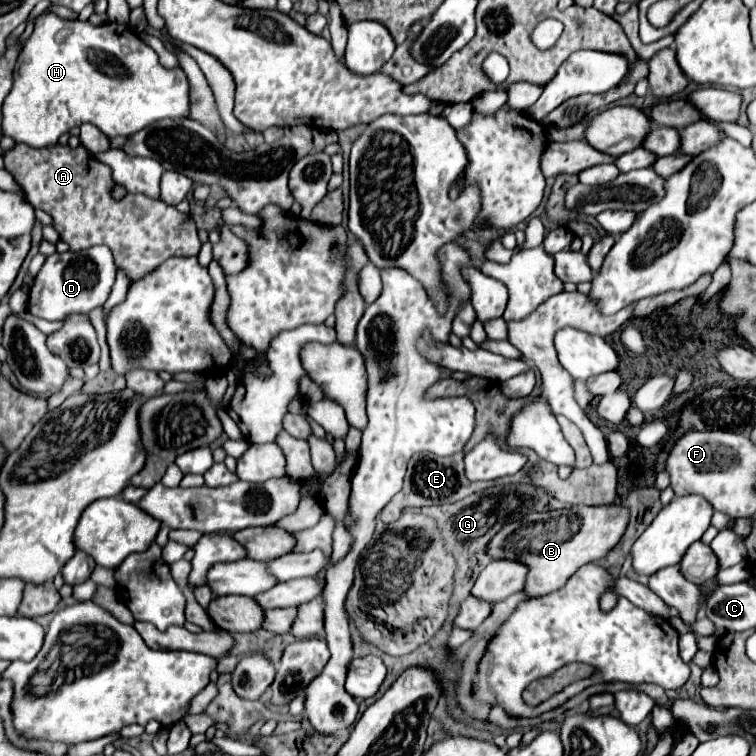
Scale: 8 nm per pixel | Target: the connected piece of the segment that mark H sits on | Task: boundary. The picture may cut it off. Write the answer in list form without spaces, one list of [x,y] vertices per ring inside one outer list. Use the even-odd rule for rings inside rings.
[[[48,12],[36,18],[34,32],[18,56],[14,86],[2,104],[2,114],[4,134],[32,148],[52,146],[64,132],[70,132],[84,122],[98,126],[108,138],[130,136],[162,118],[188,118],[190,84],[182,68],[164,68],[158,62],[156,52],[126,24],[109,22],[94,26],[80,20],[68,22]]]

